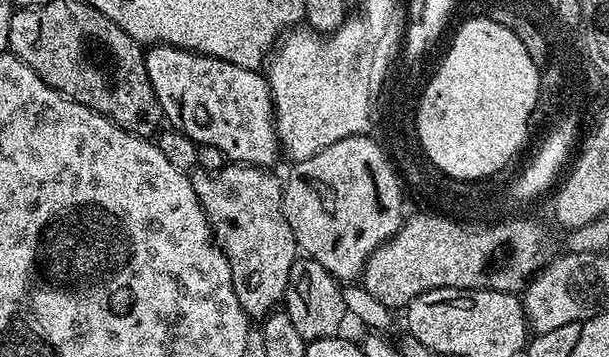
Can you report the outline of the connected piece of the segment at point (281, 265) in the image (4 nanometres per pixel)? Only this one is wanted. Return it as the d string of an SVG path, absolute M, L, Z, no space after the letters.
M228 162L221 170L196 167L190 173L191 185L201 202L203 213L207 216L211 235L215 237L216 244L229 262L237 302L241 302L241 310L245 310L248 318L268 316L282 301L289 282L289 270L297 259L293 230L289 230L289 222L283 213L283 184L280 177L278 180L273 173L274 171L266 168L254 168L251 164L234 162Z

